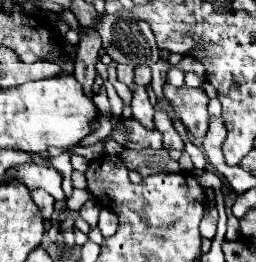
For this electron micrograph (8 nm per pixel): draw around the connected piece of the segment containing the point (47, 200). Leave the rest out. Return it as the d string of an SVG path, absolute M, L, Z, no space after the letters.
M33 190L33 192L31 192L31 196L33 196L35 204L41 208L45 222L49 222L49 220L51 220L51 216L53 216L53 204L55 204L53 196L51 196L51 194L47 194L47 192L43 192L43 190Z

